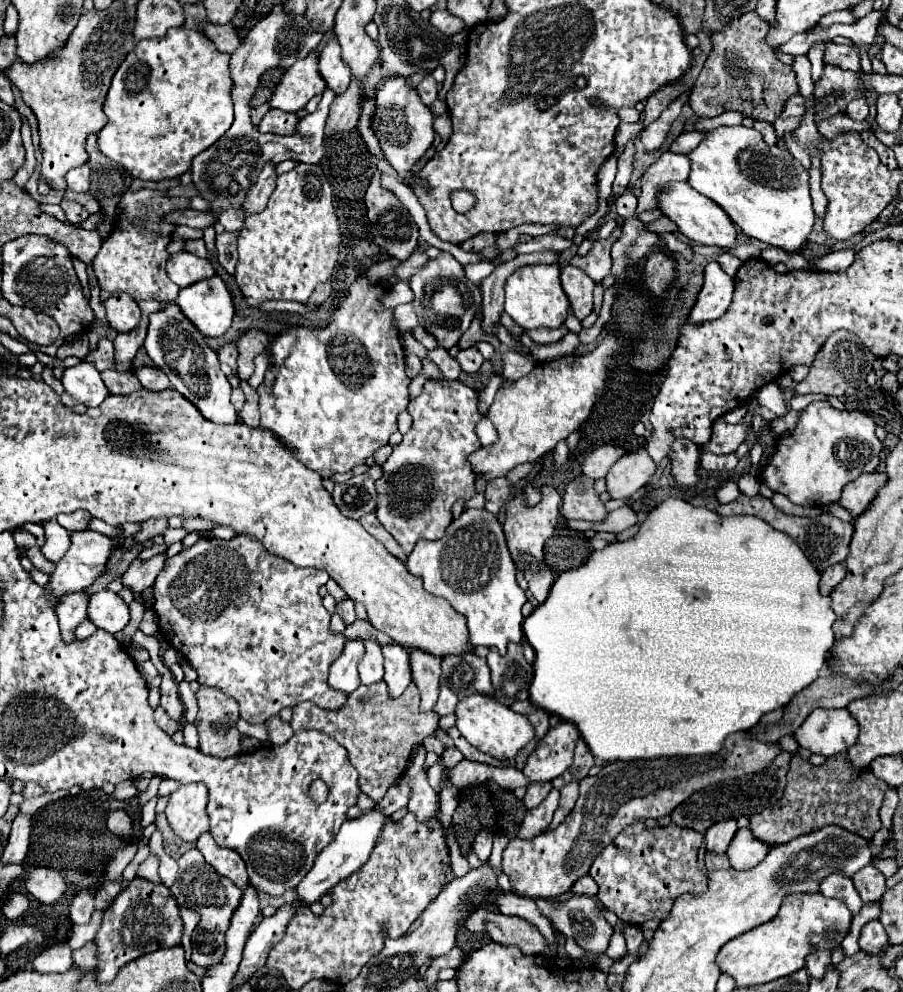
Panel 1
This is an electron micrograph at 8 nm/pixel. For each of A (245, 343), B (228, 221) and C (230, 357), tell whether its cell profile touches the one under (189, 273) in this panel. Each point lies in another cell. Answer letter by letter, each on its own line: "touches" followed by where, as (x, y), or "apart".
A: apart
B: apart
C: apart

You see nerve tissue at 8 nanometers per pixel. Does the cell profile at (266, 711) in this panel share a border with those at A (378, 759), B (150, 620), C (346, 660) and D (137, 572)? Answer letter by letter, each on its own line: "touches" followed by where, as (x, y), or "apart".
A: touches (320, 706)
B: touches (157, 617)
C: touches (329, 670)
D: touches (159, 572)

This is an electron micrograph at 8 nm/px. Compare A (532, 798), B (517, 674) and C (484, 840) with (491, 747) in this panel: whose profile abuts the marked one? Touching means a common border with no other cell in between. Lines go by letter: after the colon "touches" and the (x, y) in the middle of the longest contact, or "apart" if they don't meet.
A: apart
B: touches (500, 702)
C: apart

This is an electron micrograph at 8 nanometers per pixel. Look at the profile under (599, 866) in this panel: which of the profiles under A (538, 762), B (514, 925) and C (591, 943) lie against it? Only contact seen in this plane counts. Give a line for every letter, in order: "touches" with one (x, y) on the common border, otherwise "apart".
A: apart
B: apart
C: touches (599, 903)

